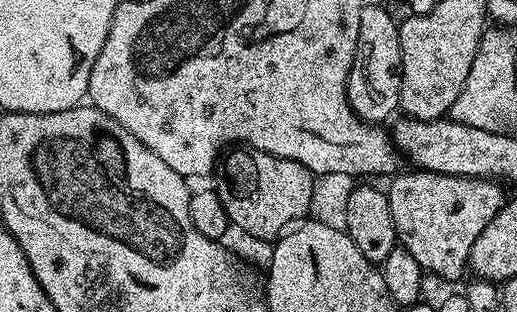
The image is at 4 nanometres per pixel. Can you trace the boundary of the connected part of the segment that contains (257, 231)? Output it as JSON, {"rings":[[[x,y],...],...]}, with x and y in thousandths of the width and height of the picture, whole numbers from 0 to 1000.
{"rings":[[[455,474],[445,490],[429,510],[424,587],[414,587],[412,606],[424,622],[445,721],[455,737],[472,737],[485,763],[532,769],[600,689],[611,567],[602,548],[567,513],[538,506],[520,487]]]}

